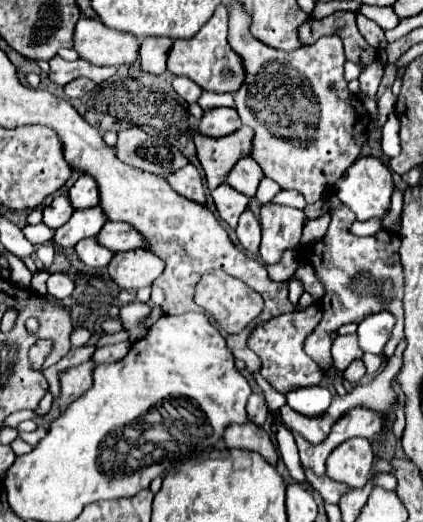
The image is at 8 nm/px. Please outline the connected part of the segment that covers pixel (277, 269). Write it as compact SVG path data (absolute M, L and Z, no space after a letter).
M288 251L286 255L282 255L282 263L276 263L276 265L270 265L266 267L270 277L274 281L288 281L294 277L294 271L298 267L298 259L296 259L296 251Z

